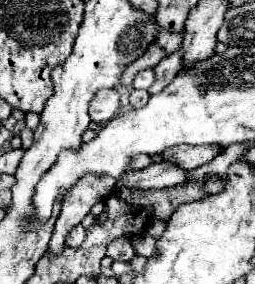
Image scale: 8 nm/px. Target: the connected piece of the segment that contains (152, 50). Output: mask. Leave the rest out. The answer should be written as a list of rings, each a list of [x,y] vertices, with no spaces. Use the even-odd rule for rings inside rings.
[[[153,42],[141,58],[137,58],[133,64],[127,66],[125,74],[121,76],[121,82],[123,82],[125,86],[131,84],[131,82],[133,82],[133,76],[135,76],[137,72],[141,72],[141,70],[145,70],[145,68],[155,68],[163,58],[165,58],[165,50],[163,50],[157,42]]]

